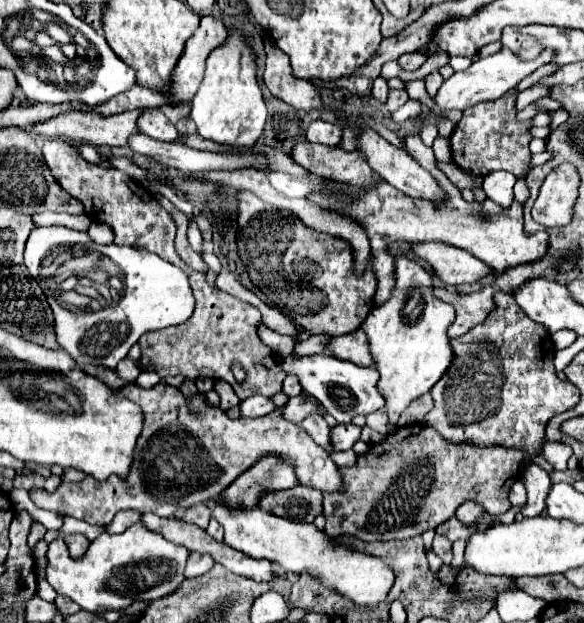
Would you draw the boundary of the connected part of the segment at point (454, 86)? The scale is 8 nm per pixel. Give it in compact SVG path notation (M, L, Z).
M502 48L500 52L496 52L494 56L482 58L472 62L472 66L468 70L462 72L454 72L454 76L450 76L448 80L444 80L444 84L440 86L440 90L436 92L436 96L432 96L434 104L440 110L466 110L474 104L480 102L488 102L488 100L498 100L502 98L508 90L516 88L516 84L526 78L528 74L532 74L538 66L548 64L552 58L552 50L544 50L544 54L538 60L520 60L516 56L512 56L512 52L508 48Z

